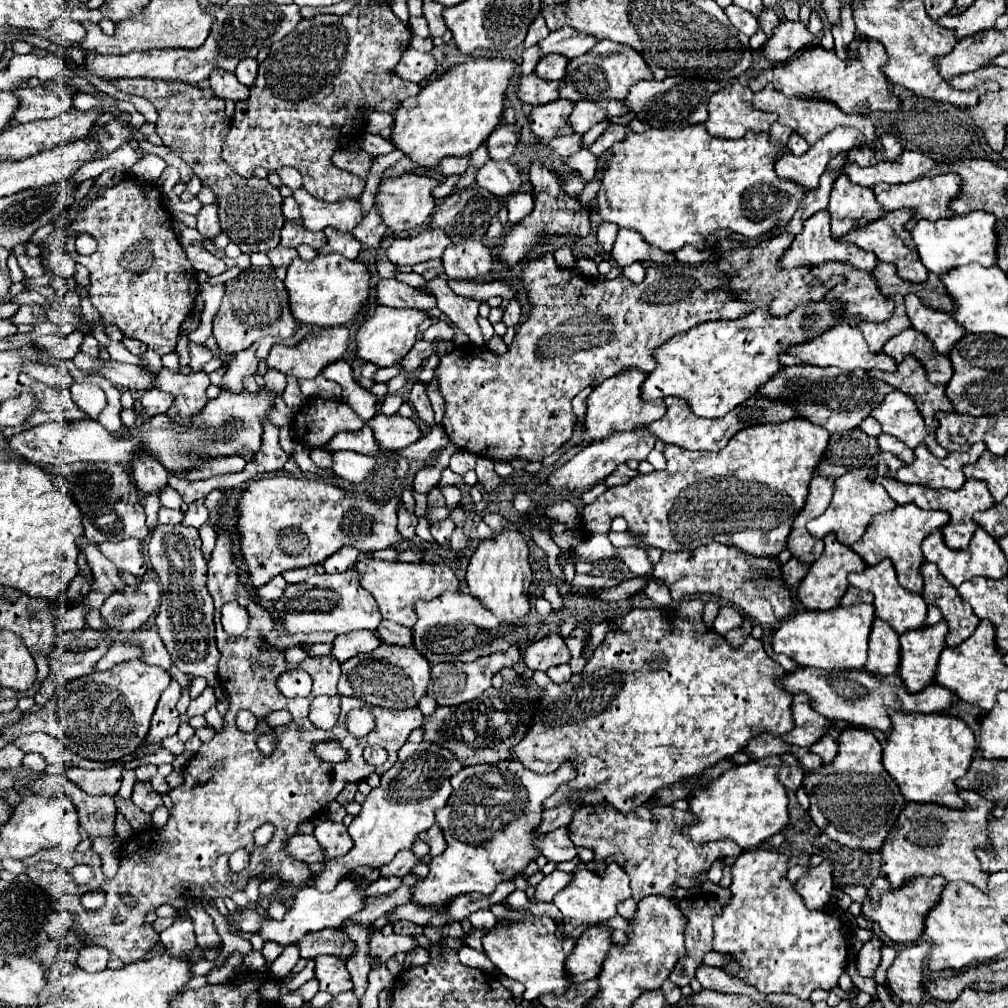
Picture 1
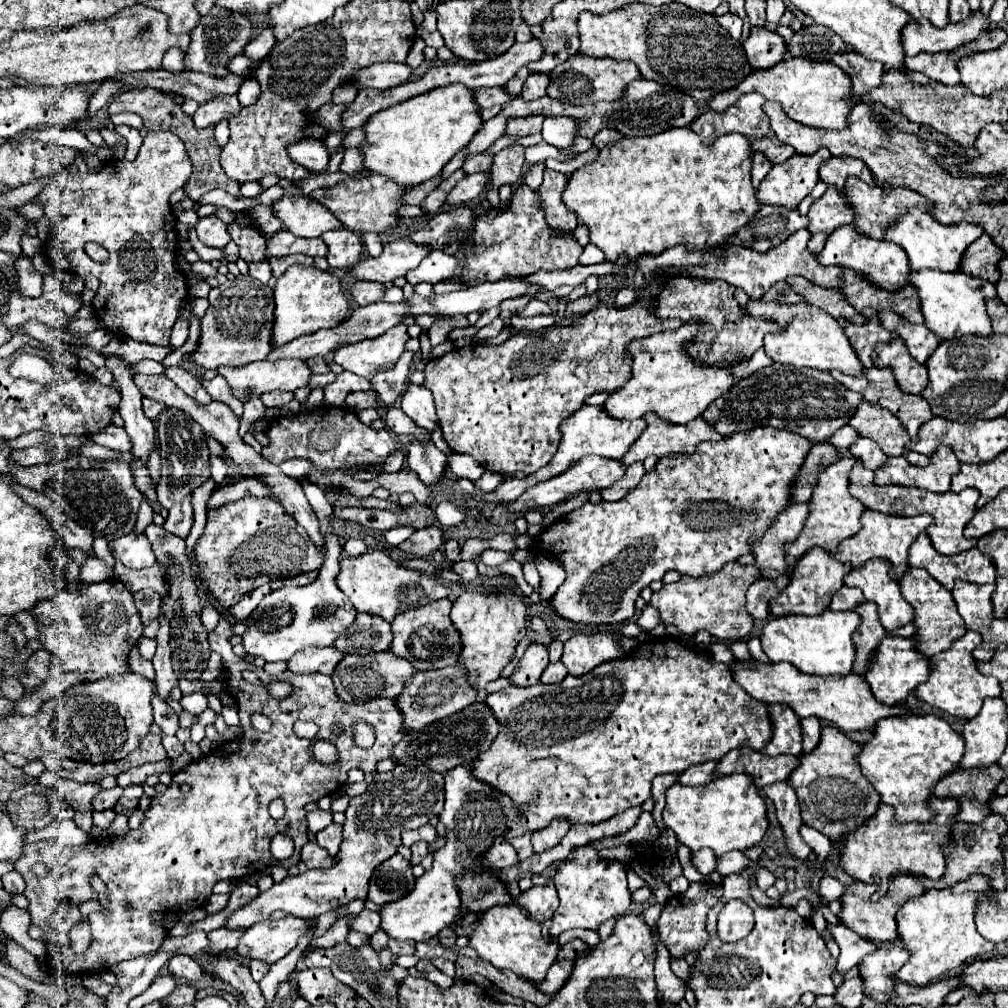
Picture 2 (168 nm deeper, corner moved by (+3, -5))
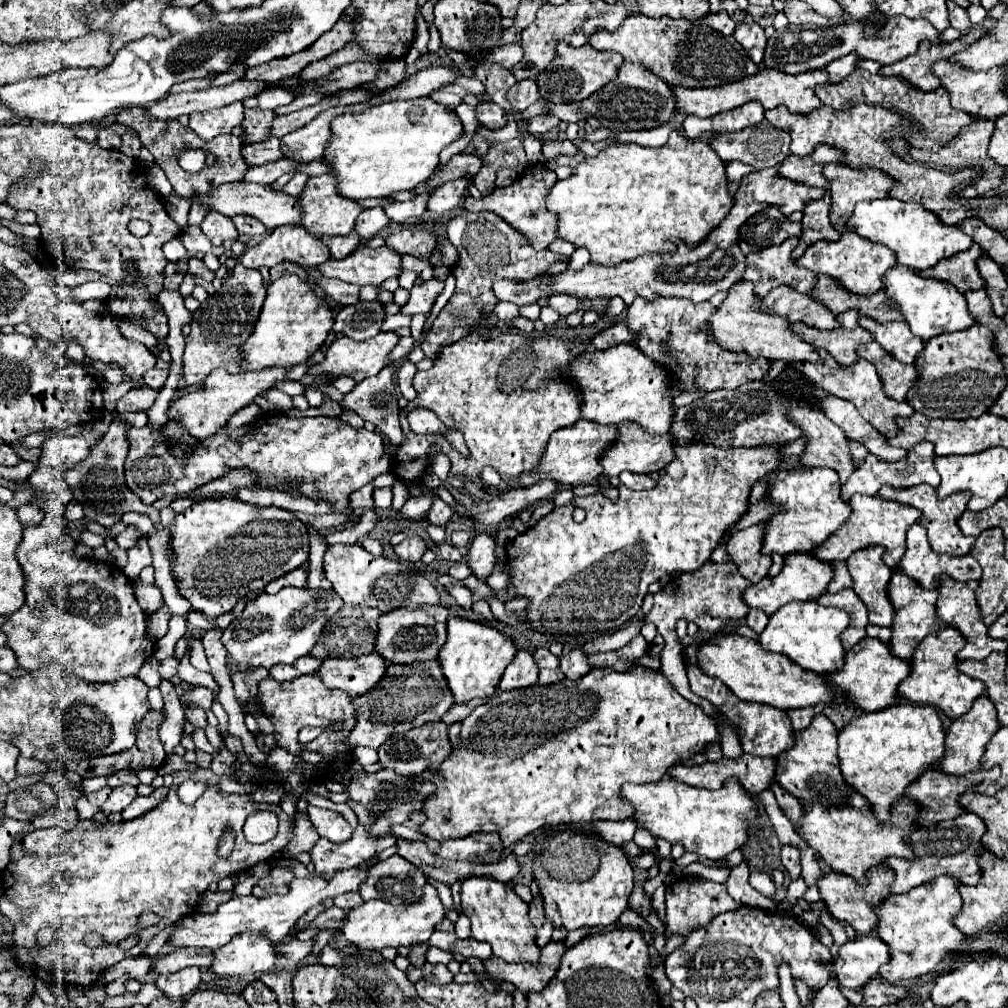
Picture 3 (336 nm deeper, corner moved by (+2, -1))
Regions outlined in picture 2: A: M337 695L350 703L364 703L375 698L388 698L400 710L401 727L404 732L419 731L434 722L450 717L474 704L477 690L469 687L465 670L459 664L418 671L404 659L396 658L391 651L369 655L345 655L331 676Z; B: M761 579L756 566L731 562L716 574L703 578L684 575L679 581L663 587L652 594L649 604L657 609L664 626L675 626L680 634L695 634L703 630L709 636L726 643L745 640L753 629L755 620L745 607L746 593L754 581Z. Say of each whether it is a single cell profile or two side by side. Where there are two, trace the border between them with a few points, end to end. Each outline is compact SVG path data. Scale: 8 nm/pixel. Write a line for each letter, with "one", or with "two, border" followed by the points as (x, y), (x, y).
A: two, border (415, 670), (403, 683), (402, 690), (394, 701)
B: one

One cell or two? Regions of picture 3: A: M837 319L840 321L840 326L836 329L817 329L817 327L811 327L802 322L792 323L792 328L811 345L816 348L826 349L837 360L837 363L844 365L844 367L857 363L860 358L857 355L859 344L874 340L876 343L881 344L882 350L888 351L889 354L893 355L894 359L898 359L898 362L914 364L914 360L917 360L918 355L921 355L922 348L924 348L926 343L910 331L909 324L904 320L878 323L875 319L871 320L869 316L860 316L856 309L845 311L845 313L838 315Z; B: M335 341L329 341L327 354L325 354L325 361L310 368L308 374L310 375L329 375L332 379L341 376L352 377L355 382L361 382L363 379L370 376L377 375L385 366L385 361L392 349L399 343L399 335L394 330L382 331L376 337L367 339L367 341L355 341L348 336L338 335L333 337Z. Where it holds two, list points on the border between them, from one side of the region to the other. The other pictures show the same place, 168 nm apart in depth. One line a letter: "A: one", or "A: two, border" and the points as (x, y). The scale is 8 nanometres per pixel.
A: two, border (860, 316), (857, 321), (874, 339)
B: one

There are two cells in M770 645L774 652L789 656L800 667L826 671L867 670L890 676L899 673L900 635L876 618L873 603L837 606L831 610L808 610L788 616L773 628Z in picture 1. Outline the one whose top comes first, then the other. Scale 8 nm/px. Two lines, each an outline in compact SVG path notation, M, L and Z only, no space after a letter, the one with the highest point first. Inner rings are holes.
M873 603L837 606L831 610L808 610L788 616L773 628L770 645L774 652L789 656L800 667L826 671L864 670L868 659L868 640L876 619Z
M876 618L868 640L868 659L864 670L890 676L899 673L901 664L900 635Z

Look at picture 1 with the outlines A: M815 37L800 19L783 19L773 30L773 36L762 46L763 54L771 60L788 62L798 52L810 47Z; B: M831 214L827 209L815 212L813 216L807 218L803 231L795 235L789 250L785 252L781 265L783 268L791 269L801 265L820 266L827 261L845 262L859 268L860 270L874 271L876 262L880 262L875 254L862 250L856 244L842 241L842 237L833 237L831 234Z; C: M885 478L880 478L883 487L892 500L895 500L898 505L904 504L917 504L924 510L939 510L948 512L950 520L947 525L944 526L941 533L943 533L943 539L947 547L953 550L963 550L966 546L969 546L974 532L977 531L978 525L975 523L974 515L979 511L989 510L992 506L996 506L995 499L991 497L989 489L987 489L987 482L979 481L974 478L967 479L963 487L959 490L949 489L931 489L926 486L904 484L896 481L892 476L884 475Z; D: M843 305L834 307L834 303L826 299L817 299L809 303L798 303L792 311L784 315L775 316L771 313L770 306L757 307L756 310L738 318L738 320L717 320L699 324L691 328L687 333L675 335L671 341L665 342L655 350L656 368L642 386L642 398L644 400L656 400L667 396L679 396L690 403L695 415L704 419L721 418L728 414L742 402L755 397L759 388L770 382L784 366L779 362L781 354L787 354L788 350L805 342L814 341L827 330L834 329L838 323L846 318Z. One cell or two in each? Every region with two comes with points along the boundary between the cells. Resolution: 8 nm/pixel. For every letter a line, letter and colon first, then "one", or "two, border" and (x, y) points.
A: one
B: one
C: one
D: one

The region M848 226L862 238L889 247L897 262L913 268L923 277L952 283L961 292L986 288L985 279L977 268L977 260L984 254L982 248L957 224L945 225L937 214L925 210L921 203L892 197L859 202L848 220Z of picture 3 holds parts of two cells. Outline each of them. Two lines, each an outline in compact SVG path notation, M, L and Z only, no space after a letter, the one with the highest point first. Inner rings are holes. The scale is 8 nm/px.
M892 197L856 203L854 213L848 220L848 226L862 238L889 247L902 266L921 271L937 266L941 259L965 251L974 243L969 234L965 234L957 224L945 225L937 214L925 210L921 203L900 201Z
M974 242L967 250L941 259L937 266L924 271L916 270L916 273L926 278L952 283L961 292L984 289L986 282L977 268L977 260L981 254L984 254L982 248Z

